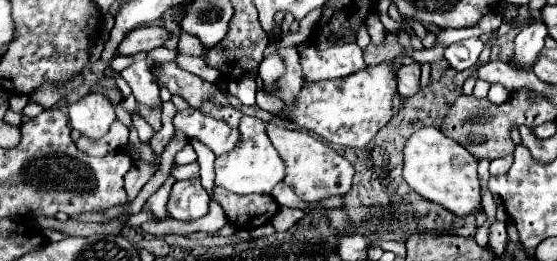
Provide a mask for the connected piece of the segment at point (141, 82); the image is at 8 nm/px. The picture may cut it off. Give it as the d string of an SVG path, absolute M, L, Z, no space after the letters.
M136 59L136 61L132 61L132 65L128 65L120 75L122 75L122 77L126 79L126 83L130 85L134 97L138 99L138 103L142 103L142 105L146 105L146 107L158 107L158 105L162 105L162 101L160 101L160 91L158 91L156 81L152 79L148 61Z

